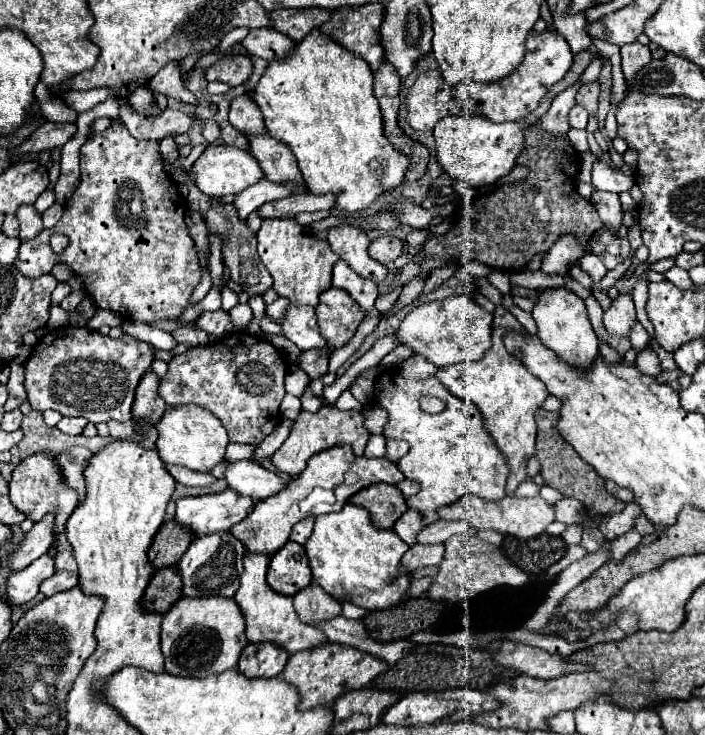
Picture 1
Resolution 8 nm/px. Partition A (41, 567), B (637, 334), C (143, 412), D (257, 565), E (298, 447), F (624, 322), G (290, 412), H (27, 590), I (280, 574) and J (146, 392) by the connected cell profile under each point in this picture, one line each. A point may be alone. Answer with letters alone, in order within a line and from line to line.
A H
B
C J
D
E
F
G
I

